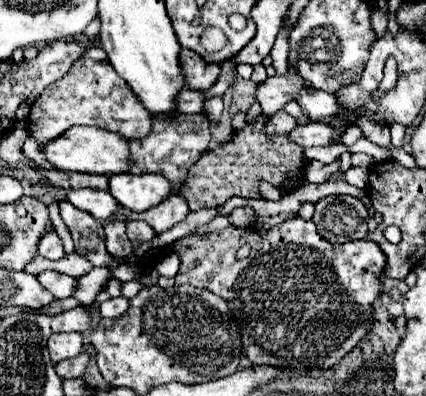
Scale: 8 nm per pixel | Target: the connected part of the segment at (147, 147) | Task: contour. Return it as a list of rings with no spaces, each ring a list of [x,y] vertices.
[[[179,114],[175,118],[155,118],[149,136],[131,142],[131,172],[133,174],[161,174],[171,184],[183,182],[189,168],[209,146],[209,120],[205,114]]]

